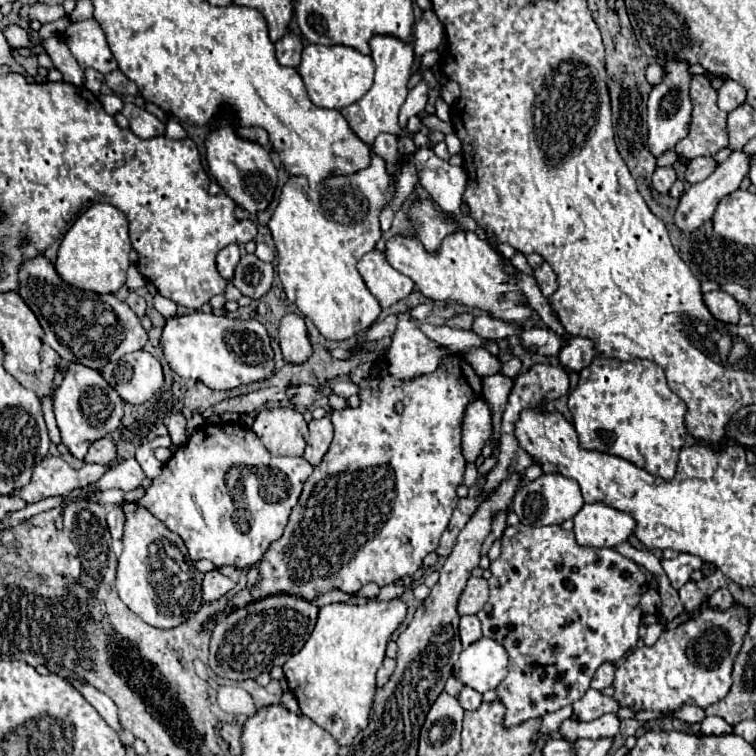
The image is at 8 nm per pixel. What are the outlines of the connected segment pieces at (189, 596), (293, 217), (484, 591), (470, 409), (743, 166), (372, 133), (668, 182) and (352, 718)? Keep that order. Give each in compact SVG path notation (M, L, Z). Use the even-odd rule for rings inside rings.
M124 503L124 515L126 515L126 525L124 525L124 551L118 557L118 573L116 573L116 589L120 593L120 599L148 625L158 627L158 629L170 629L170 627L178 627L178 623L184 623L186 619L192 619L196 615L196 611L202 605L202 585L200 583L186 583L184 587L184 595L172 601L162 601L162 593L150 583L150 553L148 547L158 541L158 539L168 539L170 543L174 543L180 550L180 553L188 560L188 551L182 539L172 533L170 529L166 529L154 515L150 515L150 511L136 507L136 503Z
M372 155L372 163L368 169L358 171L350 177L328 177L318 187L310 187L304 177L290 177L282 187L280 205L274 211L274 219L270 219L272 239L278 251L278 277L284 285L286 297L296 303L304 317L308 317L316 329L330 341L344 341L354 337L356 333L368 329L376 323L382 307L368 291L362 275L356 265L360 257L374 249L380 239L380 223L378 215L388 205L394 195L394 187L390 185L390 177L386 173L384 161Z
M470 577L468 585L462 591L460 601L458 601L458 613L460 615L476 615L484 607L486 599L488 599L488 583L486 583L486 579Z
M482 399L472 401L466 407L462 419L462 455L468 463L476 461L484 443L490 437L490 431L492 431L492 417L488 405Z
M738 149L738 151L734 151L724 163L720 163L720 165L716 167L716 171L714 171L708 179L704 179L704 181L700 181L700 183L692 185L692 187L680 197L680 205L678 205L676 215L674 215L676 225L678 225L684 233L690 233L690 231L698 229L704 221L712 219L712 215L714 215L714 211L716 211L720 199L726 197L726 195L730 195L732 191L736 191L736 189L740 187L742 179L748 177L748 173L750 173L750 159L754 159L754 155L746 153L744 149Z
M376 35L370 39L370 49L372 49L372 59L376 65L376 75L374 75L374 85L370 91L356 101L350 107L342 109L342 115L346 117L348 125L352 131L366 143L372 145L374 139L380 133L396 133L399 138L407 136L407 131L398 125L398 111L402 103L406 101L408 95L408 79L412 75L412 65L414 65L414 51L408 43L402 43L394 37L386 35Z
M656 167L654 175L652 175L652 187L654 187L658 193L664 193L664 195L666 195L674 181L676 181L676 171L674 171L674 167Z
M372 597L364 605L324 605L302 651L284 663L284 677L298 699L300 711L314 719L318 727L326 729L342 747L350 745L368 725L368 713L376 691L376 671L384 661L384 651L392 633L404 619L406 603L400 597L390 601Z

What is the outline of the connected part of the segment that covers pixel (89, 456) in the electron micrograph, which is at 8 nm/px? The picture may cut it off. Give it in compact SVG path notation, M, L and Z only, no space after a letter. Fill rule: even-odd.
M98 439L90 443L90 451L86 453L84 463L118 463L120 457L116 453L116 445L110 439Z

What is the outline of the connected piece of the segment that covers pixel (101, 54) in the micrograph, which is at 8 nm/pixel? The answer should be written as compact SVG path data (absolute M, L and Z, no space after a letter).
M80 21L80 23L70 23L62 35L64 43L70 47L74 59L82 69L96 69L100 73L110 73L118 69L116 59L110 53L106 35L102 27L94 21Z

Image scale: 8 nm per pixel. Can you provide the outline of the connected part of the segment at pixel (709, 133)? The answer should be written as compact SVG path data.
M694 75L692 85L690 85L690 97L694 101L694 111L692 111L692 123L690 123L690 133L686 139L682 139L676 145L676 153L684 157L686 161L702 157L702 155L716 155L722 147L728 145L728 131L726 131L726 113L718 109L718 93L710 85L710 79L706 75Z

